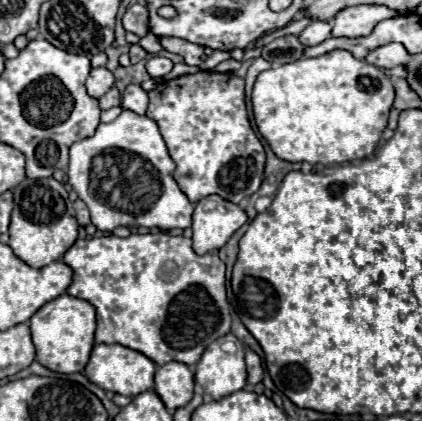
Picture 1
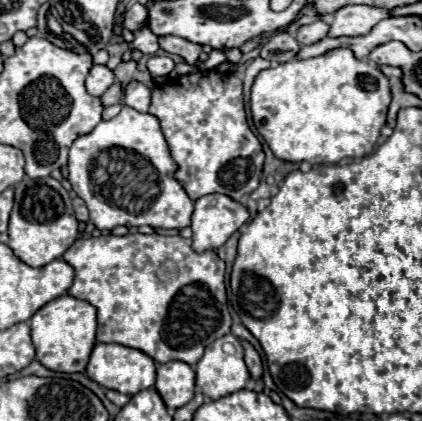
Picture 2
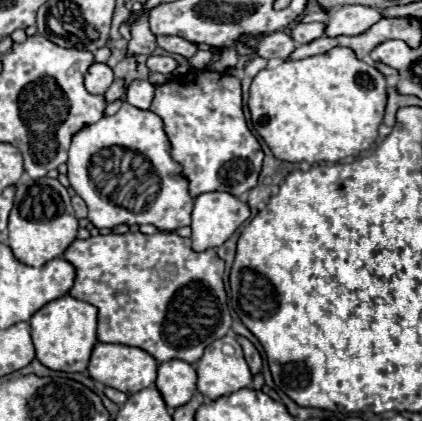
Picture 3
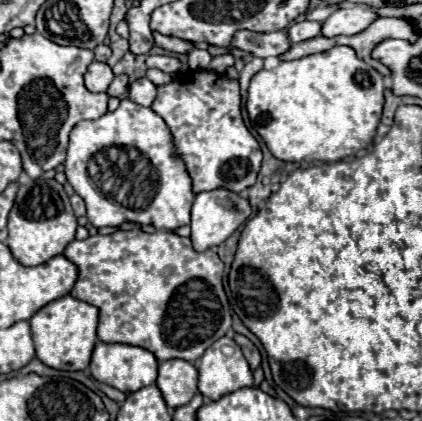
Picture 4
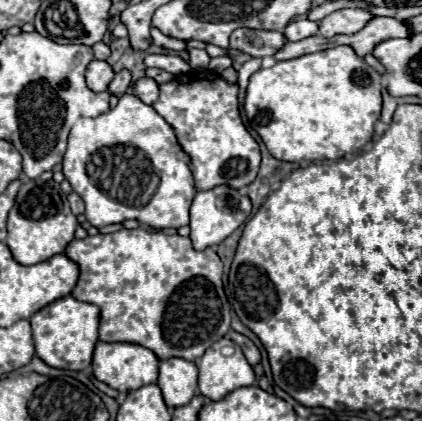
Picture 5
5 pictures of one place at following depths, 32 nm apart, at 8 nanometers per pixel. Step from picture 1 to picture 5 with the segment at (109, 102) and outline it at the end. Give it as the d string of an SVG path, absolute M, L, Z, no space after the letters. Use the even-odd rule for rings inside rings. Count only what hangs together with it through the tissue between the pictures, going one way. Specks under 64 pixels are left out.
M120 70L116 76L114 76L114 80L112 80L112 84L110 84L110 92L112 94L116 94L116 96L122 96L124 92L128 92L128 88L132 86L132 74L130 74L130 70Z

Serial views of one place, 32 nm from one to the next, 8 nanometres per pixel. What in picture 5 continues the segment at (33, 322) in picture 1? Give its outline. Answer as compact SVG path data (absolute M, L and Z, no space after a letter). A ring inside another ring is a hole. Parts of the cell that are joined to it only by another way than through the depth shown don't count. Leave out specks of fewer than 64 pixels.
M72 296L60 298L44 306L30 318L36 354L48 366L54 366L54 368L88 370L92 364L92 352L98 340L98 322L100 322L100 308L88 302L80 302Z

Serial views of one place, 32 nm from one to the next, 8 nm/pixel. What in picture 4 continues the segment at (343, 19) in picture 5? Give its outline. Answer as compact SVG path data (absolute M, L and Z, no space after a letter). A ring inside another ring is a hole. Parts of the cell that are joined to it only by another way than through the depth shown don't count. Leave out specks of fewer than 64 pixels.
M344 4L336 12L332 12L324 22L322 22L322 34L326 38L340 36L340 34L358 34L362 32L370 22L374 22L378 14L362 4Z

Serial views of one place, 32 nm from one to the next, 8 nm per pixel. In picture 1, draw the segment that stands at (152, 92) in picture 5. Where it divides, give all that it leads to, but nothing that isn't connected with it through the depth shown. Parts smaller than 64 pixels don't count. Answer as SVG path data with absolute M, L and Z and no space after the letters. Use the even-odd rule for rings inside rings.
M130 84L122 96L122 108L134 110L136 114L146 114L148 92L140 84Z

